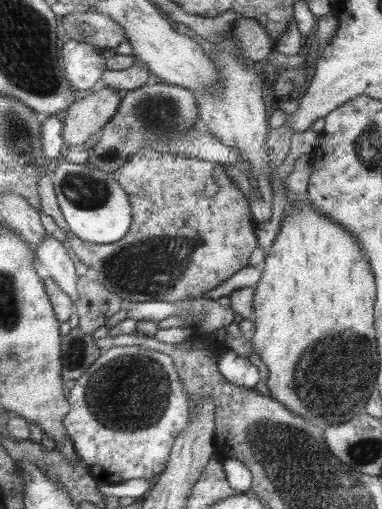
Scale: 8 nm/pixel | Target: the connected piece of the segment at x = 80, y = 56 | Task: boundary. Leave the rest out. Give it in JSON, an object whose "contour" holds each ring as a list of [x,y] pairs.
{"contour":[[[72,38],[63,44],[59,57],[64,60],[65,80],[69,81],[69,88],[75,92],[95,86],[101,74],[106,71],[106,58],[101,58],[95,52],[95,47]]]}

